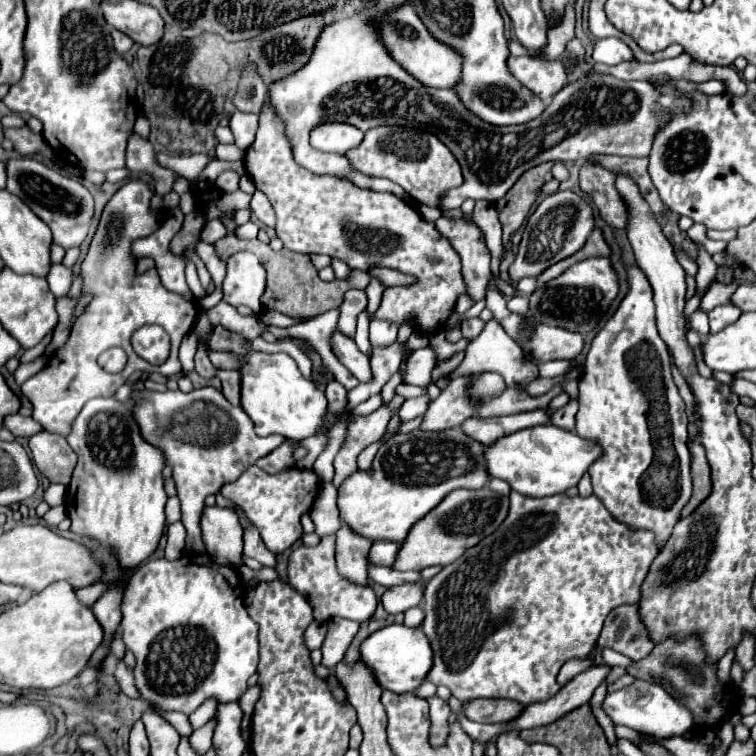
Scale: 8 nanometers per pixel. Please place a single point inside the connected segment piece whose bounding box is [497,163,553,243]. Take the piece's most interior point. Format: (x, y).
(513, 208)

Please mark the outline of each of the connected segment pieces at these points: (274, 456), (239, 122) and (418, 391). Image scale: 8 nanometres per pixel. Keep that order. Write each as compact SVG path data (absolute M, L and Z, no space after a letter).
M281 445L279 449L275 449L273 453L269 453L267 457L259 459L255 465L267 473L279 473L287 467L293 467L295 461L293 461L293 445Z
M236 111L230 118L229 128L231 129L235 144L241 149L249 149L255 133L257 133L259 117L256 114L241 113Z
M399 385L399 387L395 389L395 393L397 393L399 397L403 397L403 399L411 399L411 397L426 394L427 389L414 385Z

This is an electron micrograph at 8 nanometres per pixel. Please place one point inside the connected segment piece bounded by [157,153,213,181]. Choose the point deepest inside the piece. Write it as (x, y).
(189, 166)

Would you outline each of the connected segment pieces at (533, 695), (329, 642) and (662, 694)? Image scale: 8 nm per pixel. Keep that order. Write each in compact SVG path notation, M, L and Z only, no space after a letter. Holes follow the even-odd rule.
M511 491L509 513L507 513L507 519L499 525L499 529L495 533L487 535L475 547L467 549L455 563L443 567L441 573L437 573L431 581L427 581L425 621L423 621L421 629L427 635L431 649L433 649L433 667L425 679L435 685L449 687L449 691L461 703L465 703L469 699L477 699L477 697L495 697L495 699L512 699L521 705L529 705L533 701L545 701L545 699L553 697L559 691L555 677L557 677L561 665L565 665L571 659L589 659L591 651L597 647L601 625L603 625L607 613L623 603L639 605L643 577L647 577L647 569L655 557L657 557L657 547L653 543L653 533L631 531L627 525L615 521L611 517L611 513L605 509L605 505L595 495L567 497L561 493L561 495L543 497L543 499L533 499L533 497L521 497L519 493ZM473 641L481 641L479 647L475 647L475 651L473 651Z
M336 617L327 621L327 627L329 627L329 631L327 631L323 647L321 647L321 651L323 651L321 665L325 665L327 669L333 669L343 659L343 653L347 651L353 635L359 629L359 623Z
M635 681L629 687L623 687L619 691L607 693L601 709L607 713L607 717L615 725L627 725L631 729L639 729L643 733L651 733L655 737L675 737L685 735L689 729L693 729L693 715L689 709L679 705L667 691L663 691L659 685L651 685L645 681Z

